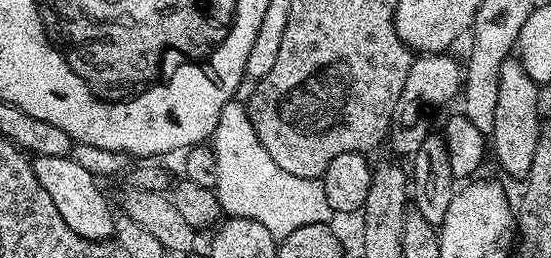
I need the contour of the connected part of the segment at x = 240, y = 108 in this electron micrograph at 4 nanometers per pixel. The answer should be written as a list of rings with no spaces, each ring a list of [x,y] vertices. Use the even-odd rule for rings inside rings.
[[[232,100],[225,104],[215,126],[213,149],[217,156],[214,191],[218,194],[224,215],[257,220],[257,224],[265,224],[265,228],[269,228],[276,240],[289,236],[289,232],[297,232],[297,228],[305,228],[305,224],[332,221],[333,212],[322,181],[285,172],[285,168],[265,152],[261,140],[257,140],[257,132],[253,132],[244,103]]]

